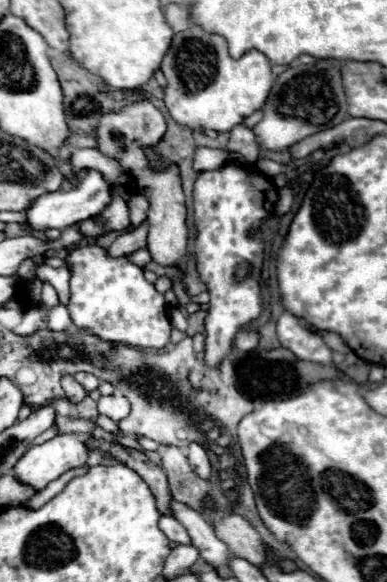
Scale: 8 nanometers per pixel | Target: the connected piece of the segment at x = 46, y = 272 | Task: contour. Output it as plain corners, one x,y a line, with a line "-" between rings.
41,264
37,268
37,278
43,282
49,282
57,294
59,294
59,302
65,306
69,302
69,278
71,278
71,270
67,264
63,264
61,268
51,268

